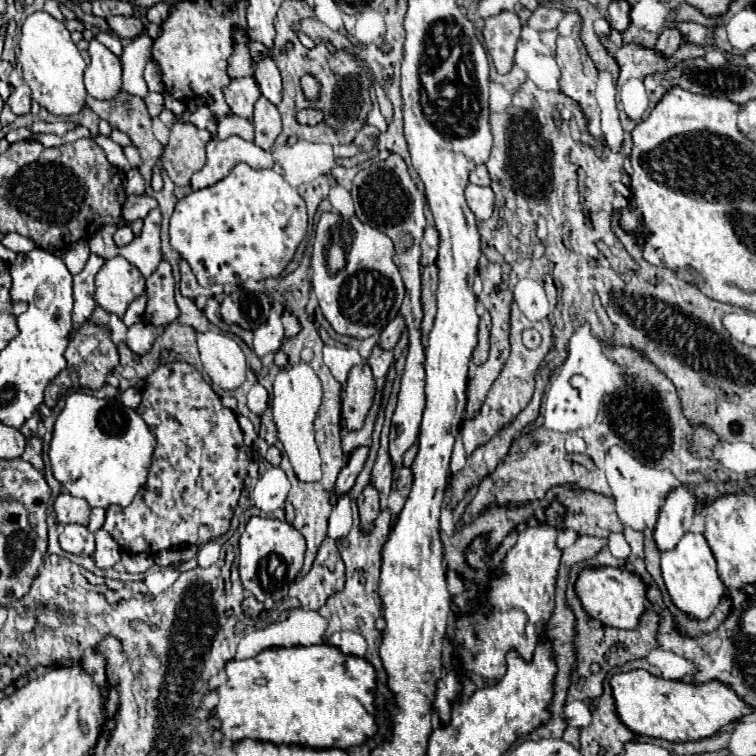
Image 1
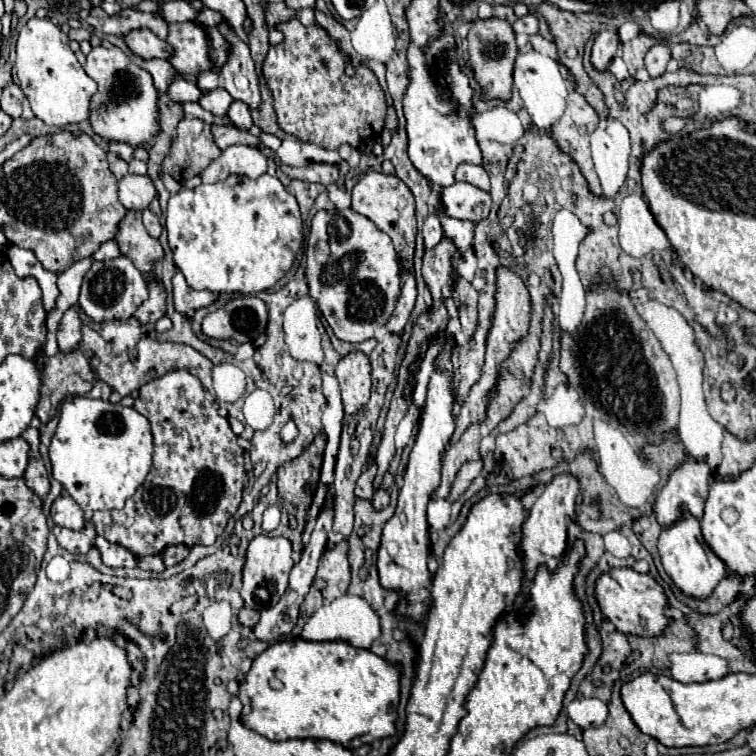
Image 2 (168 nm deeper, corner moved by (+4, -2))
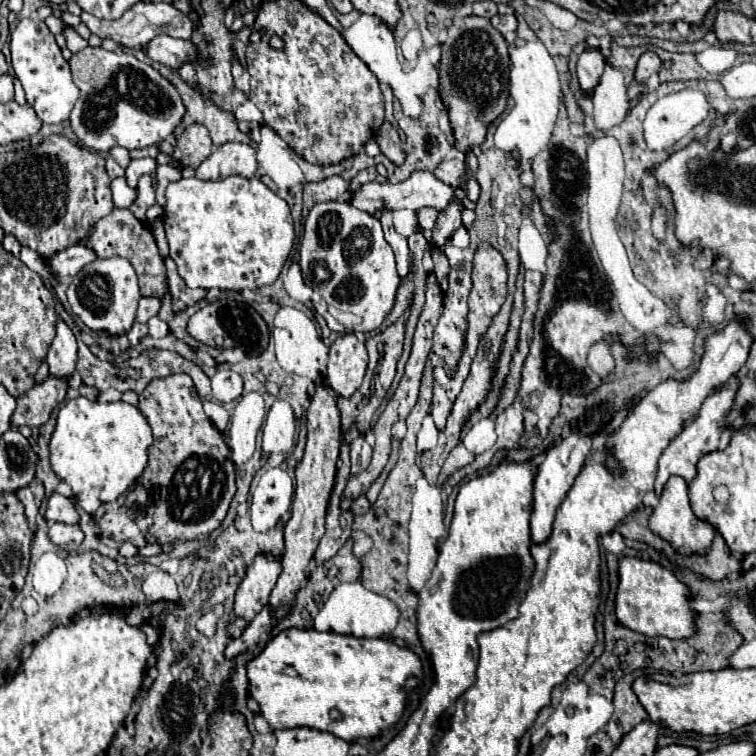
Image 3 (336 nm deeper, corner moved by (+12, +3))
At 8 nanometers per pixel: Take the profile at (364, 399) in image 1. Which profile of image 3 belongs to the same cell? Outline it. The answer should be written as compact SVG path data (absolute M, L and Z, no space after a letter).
M356 334L338 336L330 346L326 382L338 396L350 398L362 384L366 364L368 354L364 342Z

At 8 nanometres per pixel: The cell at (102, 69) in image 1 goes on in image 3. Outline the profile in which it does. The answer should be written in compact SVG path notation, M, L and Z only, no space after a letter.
M86 46L70 58L70 68L80 88L70 124L86 148L108 152L112 146L124 146L128 150L156 146L174 132L184 116L184 106L176 88L150 64L140 62L132 54L108 52L102 46Z

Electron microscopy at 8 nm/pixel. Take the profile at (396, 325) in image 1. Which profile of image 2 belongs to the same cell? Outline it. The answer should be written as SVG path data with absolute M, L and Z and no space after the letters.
M404 271L402 273L402 283L400 283L400 299L398 305L392 313L392 317L388 319L386 327L390 333L400 333L404 329L404 325L408 323L408 317L414 309L414 301L416 301L416 279L414 279L414 271Z

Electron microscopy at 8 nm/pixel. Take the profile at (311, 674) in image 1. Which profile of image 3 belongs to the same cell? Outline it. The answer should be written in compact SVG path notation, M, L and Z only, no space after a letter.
M290 628L280 632L278 636L274 636L266 648L260 652L260 656L256 656L254 660L248 662L248 692L250 696L260 704L260 714L262 718L270 724L272 730L288 730L288 728L316 728L322 732L330 732L346 742L354 742L358 738L372 738L376 736L380 730L390 728L392 724L396 724L404 712L406 706L406 694L408 690L412 690L414 686L418 686L418 682L422 680L422 664L418 660L418 656L414 652L410 652L408 648L400 648L394 642L386 640L386 638L354 638L354 636L342 636L342 634L334 634L334 632L316 632L316 630L300 630L300 628Z

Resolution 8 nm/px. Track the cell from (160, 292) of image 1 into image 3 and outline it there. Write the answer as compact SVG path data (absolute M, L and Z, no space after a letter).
M142 296L138 310L136 310L136 322L148 322L152 316L156 316L160 310L160 300L154 296Z

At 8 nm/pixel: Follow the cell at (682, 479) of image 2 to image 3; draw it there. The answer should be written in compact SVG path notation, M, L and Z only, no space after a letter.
M732 378L724 390L710 394L710 396L704 400L702 408L700 408L698 418L696 418L694 422L690 422L690 424L668 444L668 448L662 452L662 456L660 456L660 460L658 460L658 476L656 476L656 482L654 482L654 492L656 492L658 498L660 498L662 488L666 486L666 482L668 482L670 476L680 476L680 478L686 480L686 484L690 484L690 482L696 478L696 474L698 474L698 466L696 466L698 460L700 460L702 456L718 450L720 436L722 436L722 428L720 428L720 426L722 426L726 414L728 414L730 408L732 408L732 400L734 400L734 394L736 394L736 386L738 386L738 380Z

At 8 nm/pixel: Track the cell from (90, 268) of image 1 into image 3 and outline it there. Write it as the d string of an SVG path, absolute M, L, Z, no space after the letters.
M64 320L56 324L56 336L48 350L48 366L52 376L68 378L76 368L76 338Z

